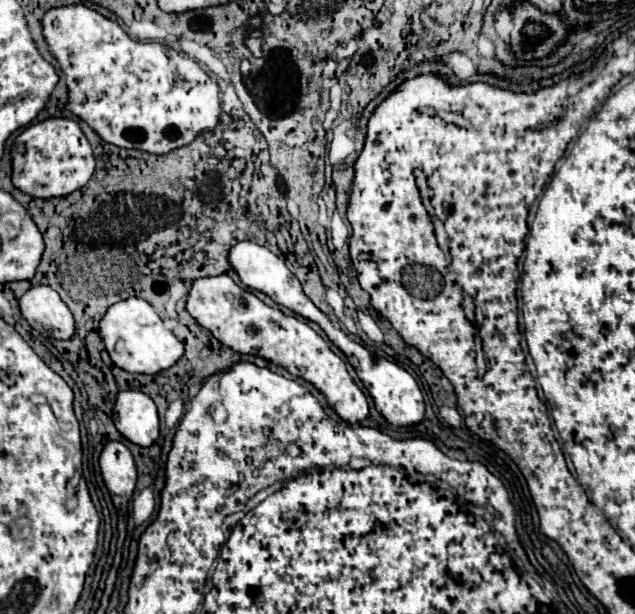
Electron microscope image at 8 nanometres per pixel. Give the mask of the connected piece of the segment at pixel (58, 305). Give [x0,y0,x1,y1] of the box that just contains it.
[20,285,76,339]

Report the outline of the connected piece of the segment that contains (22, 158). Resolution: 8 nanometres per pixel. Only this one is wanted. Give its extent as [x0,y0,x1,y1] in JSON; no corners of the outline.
[12,119,96,199]

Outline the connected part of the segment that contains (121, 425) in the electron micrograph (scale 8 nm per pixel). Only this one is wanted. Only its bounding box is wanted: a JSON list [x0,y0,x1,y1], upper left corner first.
[114,391,160,447]

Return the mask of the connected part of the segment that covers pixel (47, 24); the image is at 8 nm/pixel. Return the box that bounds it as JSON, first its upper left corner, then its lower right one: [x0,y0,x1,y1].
[42,5,220,155]

